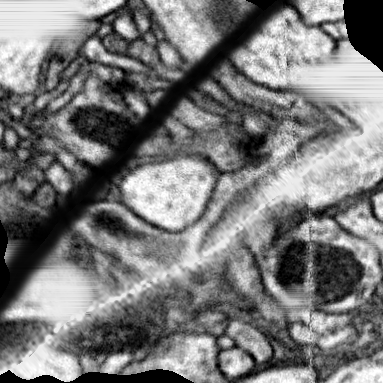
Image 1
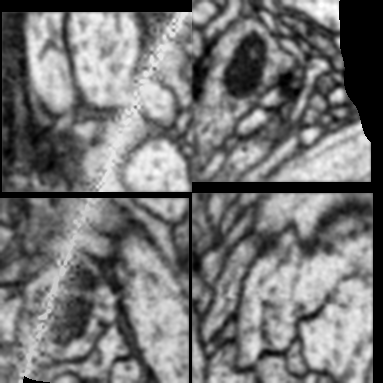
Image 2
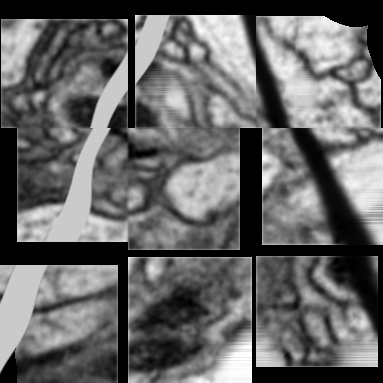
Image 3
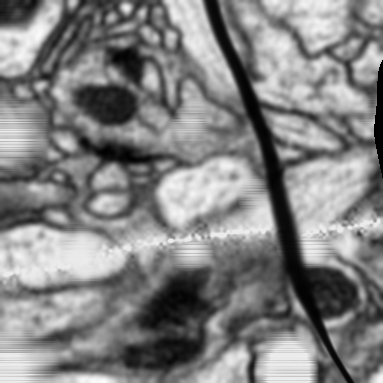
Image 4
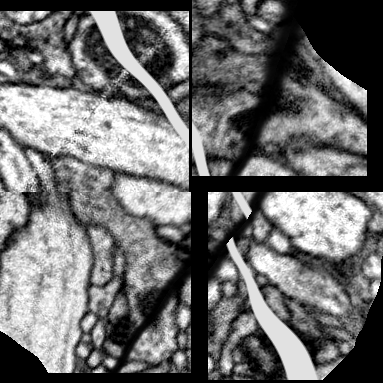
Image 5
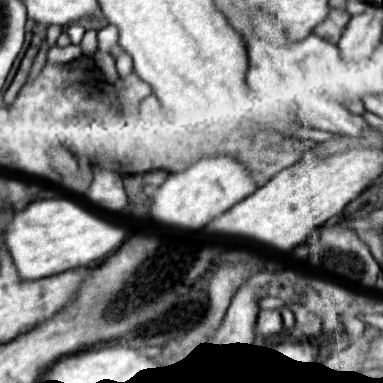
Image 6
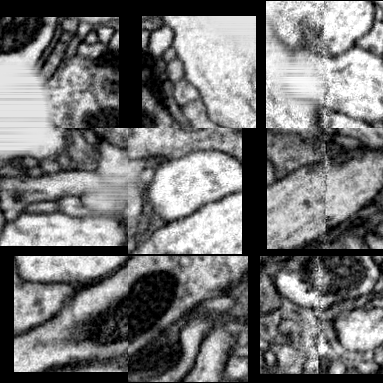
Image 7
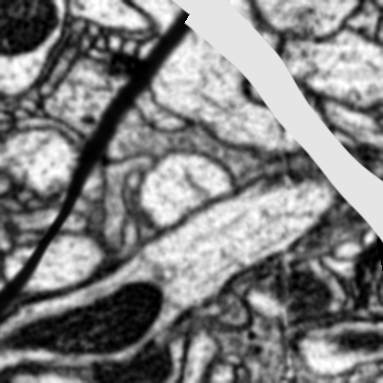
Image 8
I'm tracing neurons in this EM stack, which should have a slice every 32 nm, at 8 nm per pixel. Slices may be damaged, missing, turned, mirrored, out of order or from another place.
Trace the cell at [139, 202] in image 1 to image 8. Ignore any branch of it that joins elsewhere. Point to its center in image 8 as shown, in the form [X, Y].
[184, 182]

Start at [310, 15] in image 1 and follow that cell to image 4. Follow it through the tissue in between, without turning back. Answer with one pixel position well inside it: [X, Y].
[318, 9]

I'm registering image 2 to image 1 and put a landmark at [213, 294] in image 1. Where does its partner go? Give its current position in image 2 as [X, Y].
[39, 212]

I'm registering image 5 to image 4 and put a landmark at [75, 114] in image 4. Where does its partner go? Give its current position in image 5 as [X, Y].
[170, 312]

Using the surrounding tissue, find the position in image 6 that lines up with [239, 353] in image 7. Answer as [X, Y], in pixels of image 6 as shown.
[269, 304]

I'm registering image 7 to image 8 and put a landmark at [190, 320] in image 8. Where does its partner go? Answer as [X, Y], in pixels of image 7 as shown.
[206, 311]

